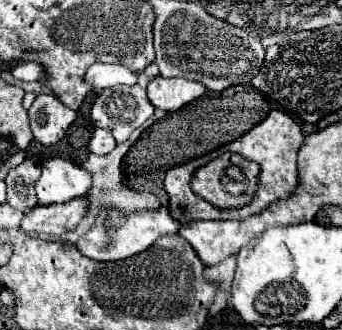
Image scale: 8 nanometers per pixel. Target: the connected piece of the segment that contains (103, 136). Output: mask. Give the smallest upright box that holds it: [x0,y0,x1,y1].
[89,129,115,155]

